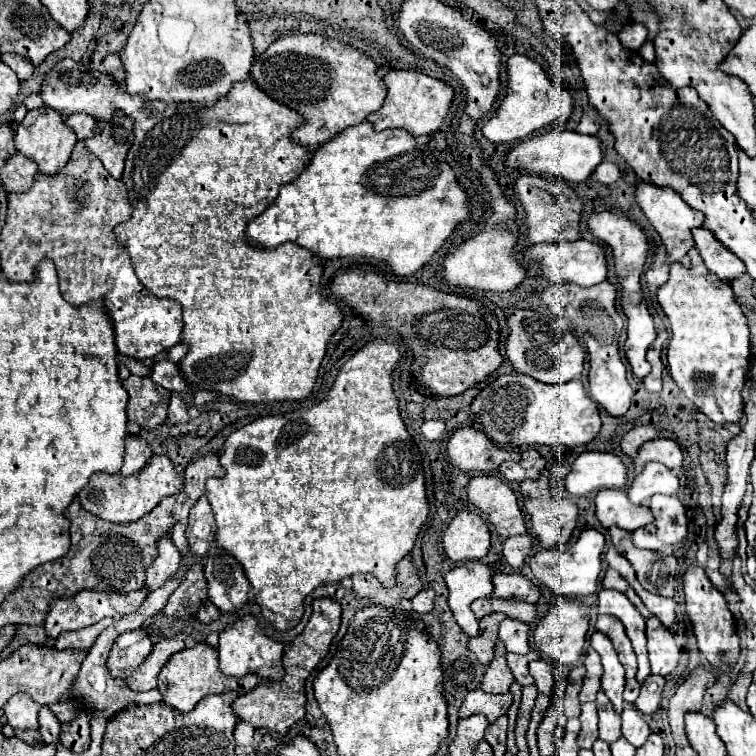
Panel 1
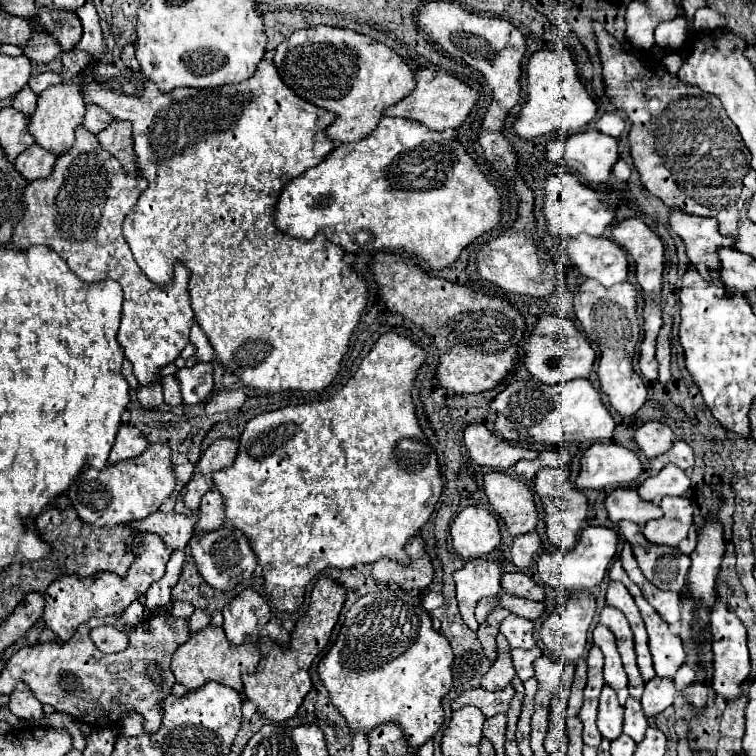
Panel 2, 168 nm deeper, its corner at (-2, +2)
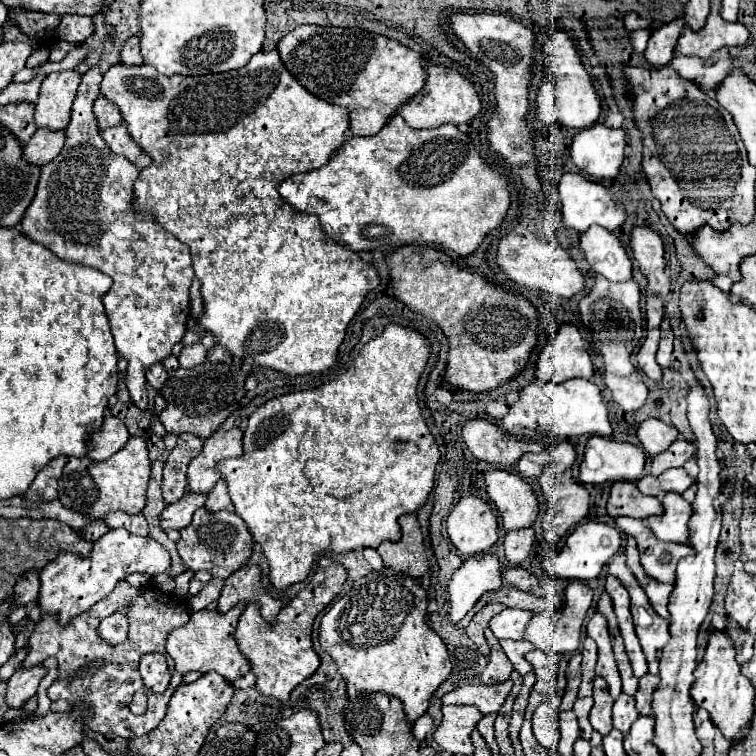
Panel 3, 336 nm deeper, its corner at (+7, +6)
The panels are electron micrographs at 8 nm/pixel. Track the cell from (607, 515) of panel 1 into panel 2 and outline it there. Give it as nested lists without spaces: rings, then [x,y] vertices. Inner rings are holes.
[[[616,488],[606,498],[606,510],[608,518],[614,524],[618,524],[620,520],[646,524],[652,518],[662,518],[660,506],[642,500],[634,488]]]

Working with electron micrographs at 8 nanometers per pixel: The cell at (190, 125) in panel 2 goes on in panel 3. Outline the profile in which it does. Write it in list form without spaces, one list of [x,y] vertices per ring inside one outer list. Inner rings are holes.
[[[259,52],[249,60],[249,64],[241,70],[223,72],[223,74],[207,74],[207,76],[161,76],[155,68],[139,64],[139,66],[125,66],[125,64],[113,64],[105,74],[101,82],[101,96],[109,98],[119,110],[127,124],[127,130],[131,138],[137,142],[137,146],[151,156],[151,166],[143,168],[133,192],[133,212],[151,216],[161,228],[165,228],[169,234],[173,234],[177,240],[185,242],[191,250],[193,258],[193,270],[195,276],[201,282],[201,296],[203,296],[203,314],[199,316],[199,324],[211,332],[221,346],[225,346],[231,356],[235,358],[251,358],[255,364],[263,368],[271,368],[283,374],[303,376],[303,374],[319,374],[333,366],[335,354],[343,342],[345,328],[351,322],[351,318],[359,312],[365,296],[379,284],[377,270],[363,262],[357,252],[351,252],[343,248],[341,244],[326,236],[319,226],[317,216],[305,216],[295,212],[289,204],[283,202],[283,198],[277,192],[277,186],[289,178],[291,174],[309,172],[313,168],[323,166],[333,150],[337,150],[345,142],[345,132],[349,128],[349,114],[347,108],[339,108],[333,104],[327,104],[325,100],[315,98],[309,94],[283,66],[279,52]]]

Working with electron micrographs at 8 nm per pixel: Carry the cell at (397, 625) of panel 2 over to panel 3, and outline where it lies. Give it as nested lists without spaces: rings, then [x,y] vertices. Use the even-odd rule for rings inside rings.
[[[383,568],[381,574],[371,572],[359,578],[353,588],[331,606],[331,610],[323,616],[319,628],[319,644],[333,658],[333,664],[337,666],[337,672],[341,674],[345,684],[353,686],[357,694],[383,692],[399,698],[405,706],[405,716],[409,724],[413,724],[427,712],[433,692],[451,672],[447,646],[425,624],[425,608],[427,594],[413,578],[403,578],[399,572]]]

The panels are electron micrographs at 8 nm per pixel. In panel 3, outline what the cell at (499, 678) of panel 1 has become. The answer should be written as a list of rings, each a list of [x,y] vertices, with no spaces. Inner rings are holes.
[[[487,628],[485,630],[485,638],[487,638],[487,644],[491,648],[491,654],[489,654],[489,664],[487,668],[481,672],[481,682],[483,684],[499,684],[499,682],[505,682],[509,678],[509,674],[513,672],[513,666],[509,662],[509,658],[505,656],[499,640],[495,638],[495,634]]]

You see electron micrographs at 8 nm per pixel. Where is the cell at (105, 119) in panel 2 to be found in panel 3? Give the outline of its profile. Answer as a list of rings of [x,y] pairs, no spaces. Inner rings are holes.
[[[99,96],[99,98],[95,100],[95,104],[93,104],[93,114],[95,114],[101,130],[103,130],[103,128],[117,126],[117,124],[123,122],[121,112],[117,110],[117,106],[113,106],[109,100],[105,100],[105,98],[101,98],[101,96]]]

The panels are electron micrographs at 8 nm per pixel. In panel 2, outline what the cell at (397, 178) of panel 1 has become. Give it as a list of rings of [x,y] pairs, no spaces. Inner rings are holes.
[[[384,116],[368,138],[354,144],[340,144],[320,162],[320,166],[290,180],[278,198],[274,222],[282,232],[294,238],[310,240],[322,230],[330,242],[342,246],[346,252],[360,252],[362,248],[404,252],[410,256],[414,254],[418,260],[428,262],[430,268],[440,270],[458,260],[460,252],[476,238],[498,226],[500,194],[456,138],[446,138],[442,132],[428,130],[424,124],[412,120]],[[412,154],[414,170],[420,180],[412,180]],[[360,230],[372,234],[372,240],[366,246],[360,246],[354,238]]]

